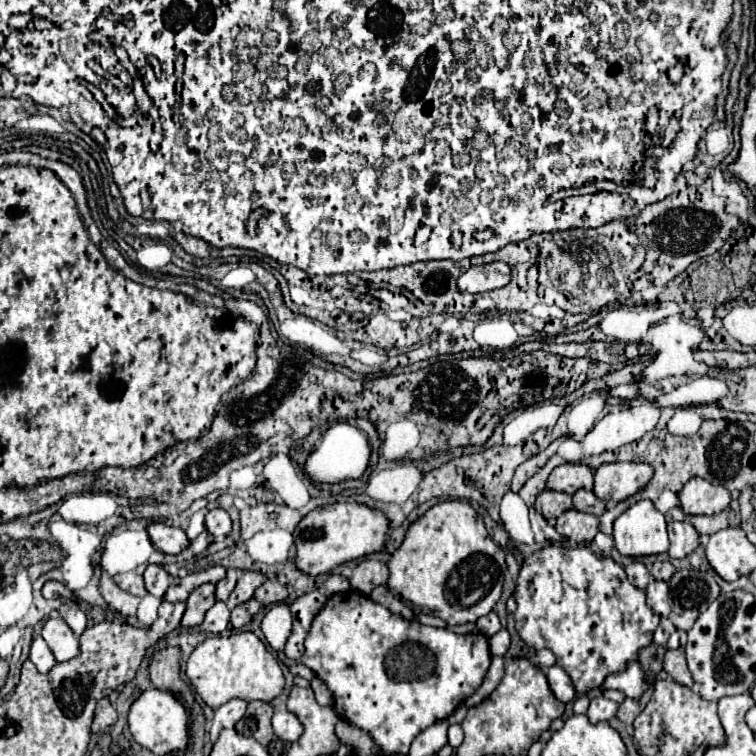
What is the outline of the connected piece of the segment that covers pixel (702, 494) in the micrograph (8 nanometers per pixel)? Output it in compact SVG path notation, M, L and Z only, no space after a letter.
M692 478L682 492L678 494L680 508L684 514L704 514L712 516L728 508L730 504L730 492L724 486L710 484L704 478Z

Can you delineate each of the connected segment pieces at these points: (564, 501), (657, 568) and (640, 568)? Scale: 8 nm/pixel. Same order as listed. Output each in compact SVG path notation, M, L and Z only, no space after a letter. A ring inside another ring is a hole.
M544 490L536 498L536 512L540 512L546 520L548 518L558 518L562 512L572 508L572 498L564 492L554 492L554 490Z
M654 562L654 566L652 566L652 576L654 576L656 580L668 582L674 572L676 572L676 568L674 568L670 562Z
M632 562L626 566L626 574L628 574L628 580L640 588L640 590L646 590L648 582L650 582L650 572L646 570L646 566L642 562Z

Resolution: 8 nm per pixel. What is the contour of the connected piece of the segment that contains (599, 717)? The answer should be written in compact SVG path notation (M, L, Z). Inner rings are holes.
M596 696L590 700L590 708L588 708L588 718L592 724L596 722L608 722L610 718L616 716L616 710L618 710L618 704L604 698L604 696Z

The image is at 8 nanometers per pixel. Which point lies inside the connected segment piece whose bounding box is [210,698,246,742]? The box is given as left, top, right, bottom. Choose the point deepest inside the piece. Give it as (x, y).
(228, 714)

